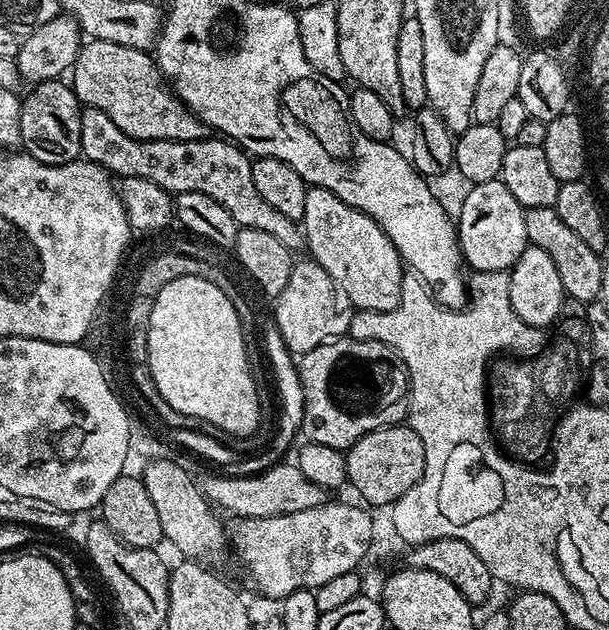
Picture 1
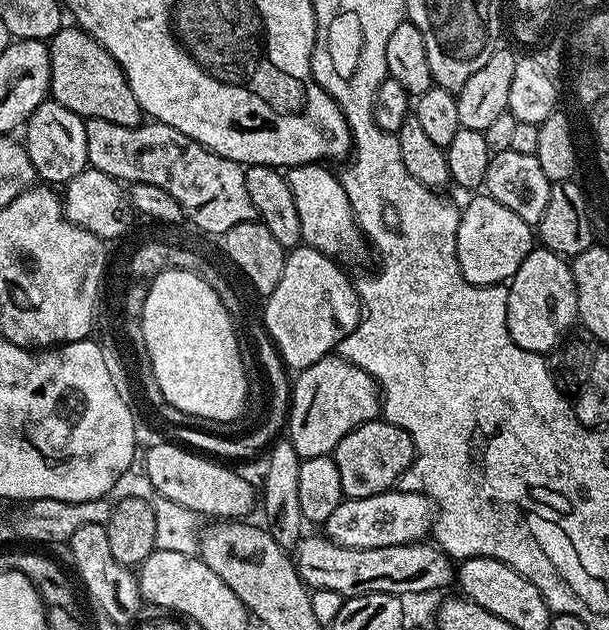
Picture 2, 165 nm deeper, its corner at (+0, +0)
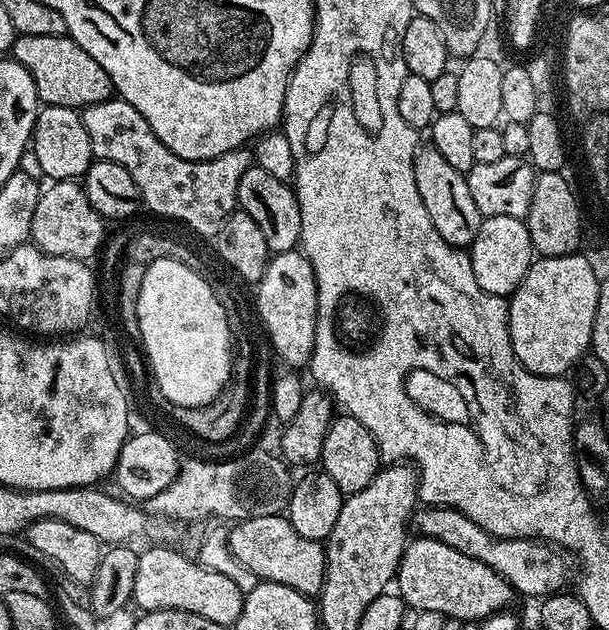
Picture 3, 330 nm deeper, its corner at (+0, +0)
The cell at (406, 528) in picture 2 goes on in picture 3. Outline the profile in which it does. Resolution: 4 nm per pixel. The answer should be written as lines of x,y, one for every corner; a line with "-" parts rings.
447,506
421,507
415,513
414,528
415,531
417,528
420,536
446,542
446,546
454,546
454,550
490,566
498,574
502,574
502,578
506,578
521,597
543,598
565,587
569,557
559,547
543,540
492,536
473,520
466,518
463,512

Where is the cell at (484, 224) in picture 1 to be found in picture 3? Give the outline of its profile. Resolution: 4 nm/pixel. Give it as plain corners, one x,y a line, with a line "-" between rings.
501,216
483,217
476,231
474,242
470,246
470,255
472,258
472,279
478,282
481,290
487,296
511,297
512,293
515,292
522,282
522,278
526,278
528,268
534,262
534,253
527,223
518,218
502,218

